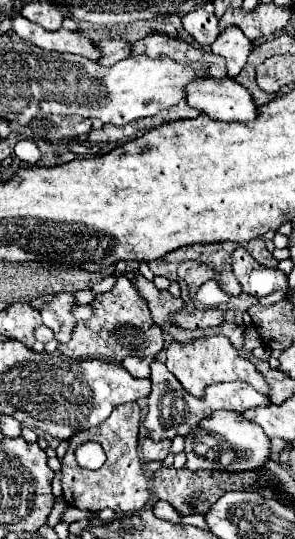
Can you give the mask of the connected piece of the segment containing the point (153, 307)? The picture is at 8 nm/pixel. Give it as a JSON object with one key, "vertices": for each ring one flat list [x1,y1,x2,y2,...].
{"vertices":[[135,272,133,286,139,292,139,296,147,300,149,310,151,310,151,316,157,322,157,326,169,328,171,326,169,324,169,314,181,310,183,308,183,300,171,296,168,291,157,290,155,284,151,280,145,280,139,272]]}

